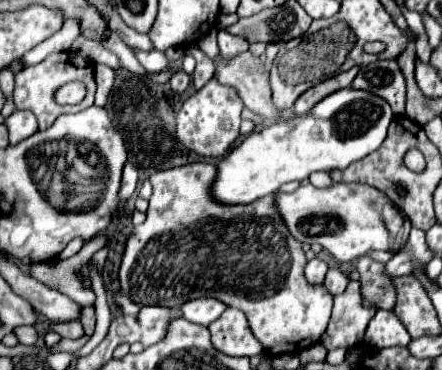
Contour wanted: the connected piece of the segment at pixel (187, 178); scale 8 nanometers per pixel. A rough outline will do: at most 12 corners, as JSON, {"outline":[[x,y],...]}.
{"outline":[[217,165],[149,177],[119,269],[137,305],[213,297],[301,353],[333,297],[275,211],[211,197]]}

